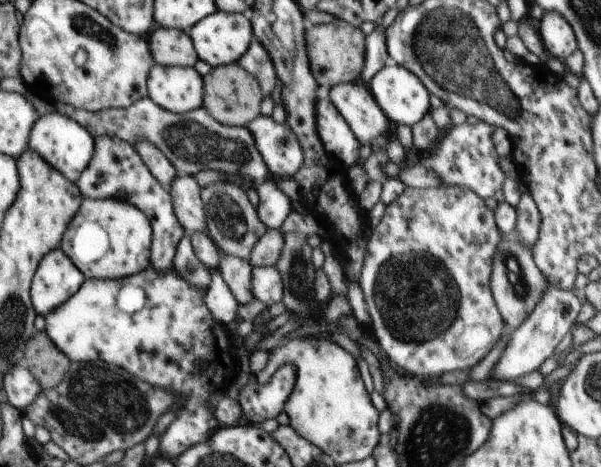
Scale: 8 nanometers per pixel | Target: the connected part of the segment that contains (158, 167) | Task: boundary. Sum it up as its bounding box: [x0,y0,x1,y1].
[132,140,178,193]

